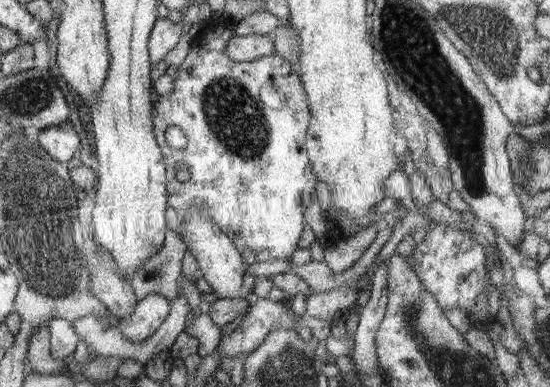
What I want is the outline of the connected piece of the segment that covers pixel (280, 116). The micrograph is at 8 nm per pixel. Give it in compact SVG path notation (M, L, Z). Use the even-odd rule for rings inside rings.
M231 17L226 18L213 18L204 22L205 25L197 36L192 41L192 46L185 61L176 69L172 71L174 75L173 90L168 94L157 97L155 102L155 136L159 136L159 144L162 145L163 156L166 156L167 173L170 173L169 178L169 197L171 208L177 211L177 216L181 221L181 226L185 225L185 217L187 213L191 212L191 207L201 205L205 209L205 213L211 217L211 221L215 222L223 233L226 233L234 244L238 247L239 252L245 257L247 264L257 264L257 262L269 262L283 258L290 260L291 254L297 250L297 245L300 245L303 235L303 210L309 208L313 197L315 196L315 184L319 182L317 174L313 172L313 164L307 154L305 148L307 127L309 127L309 120L312 114L310 112L310 104L307 98L306 90L302 84L300 74L297 67L287 61L285 57L280 57L276 54L262 57L258 60L251 62L238 62L233 61L226 54L227 46L230 41L235 38L234 32L231 31L233 24L236 24ZM177 127L183 130L185 138L187 138L187 145L183 149L173 149L165 139L165 132L167 128ZM177 166L187 166L189 170L189 180L187 182L179 182L175 172Z

